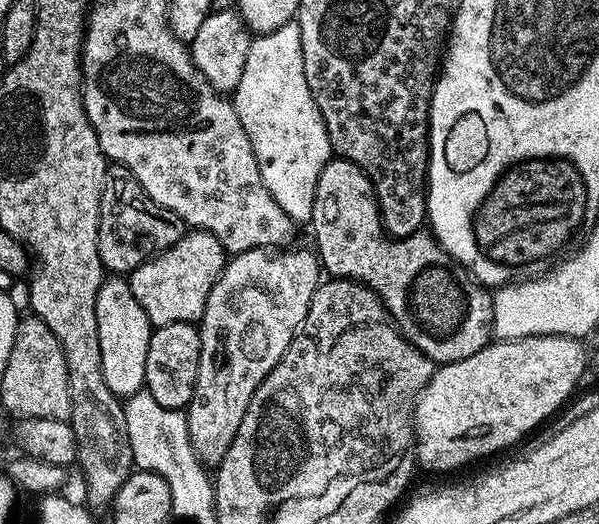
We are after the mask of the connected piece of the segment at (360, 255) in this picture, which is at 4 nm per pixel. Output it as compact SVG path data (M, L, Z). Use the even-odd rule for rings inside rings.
M333 157L322 169L322 177L318 177L318 189L314 193L310 227L316 238L314 250L321 268L333 279L352 279L356 283L365 283L383 301L401 335L409 343L413 343L427 359L431 359L433 364L462 361L488 346L493 338L492 295L455 259L450 258L431 234L417 233L405 239L389 237L380 220L375 187L366 173L349 159Z

